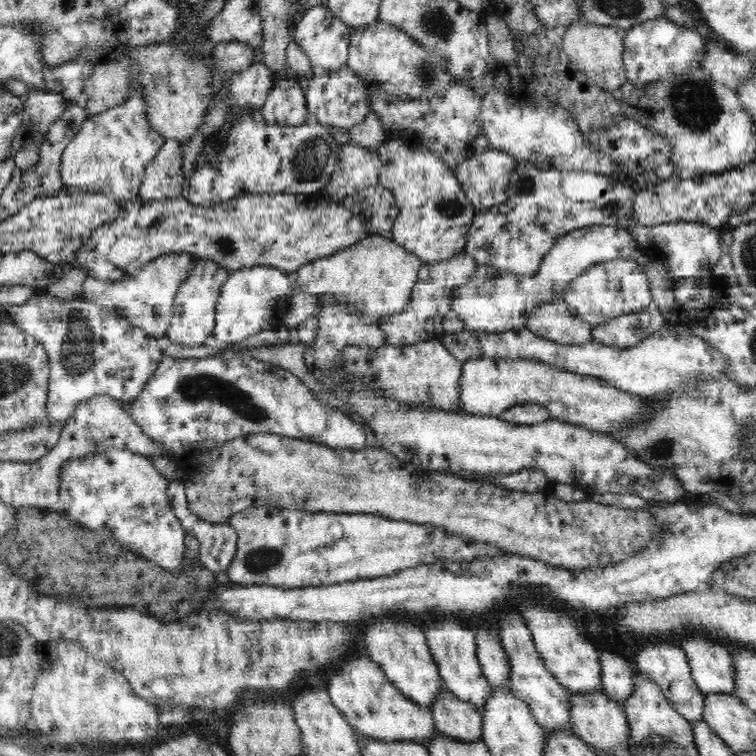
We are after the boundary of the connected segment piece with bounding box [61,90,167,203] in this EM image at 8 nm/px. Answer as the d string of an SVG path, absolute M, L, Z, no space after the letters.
M133 90L124 104L89 116L62 153L63 184L88 193L104 193L120 203L137 198L147 166L167 139L151 127L145 112L142 93Z

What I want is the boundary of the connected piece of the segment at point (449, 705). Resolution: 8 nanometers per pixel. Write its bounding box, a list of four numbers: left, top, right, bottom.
[430,690,483,742]

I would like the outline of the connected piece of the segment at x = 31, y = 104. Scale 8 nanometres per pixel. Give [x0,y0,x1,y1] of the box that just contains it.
[10,86,68,154]

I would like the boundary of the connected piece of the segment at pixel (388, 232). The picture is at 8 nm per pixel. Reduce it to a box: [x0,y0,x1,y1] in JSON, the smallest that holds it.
[342,182,400,238]

